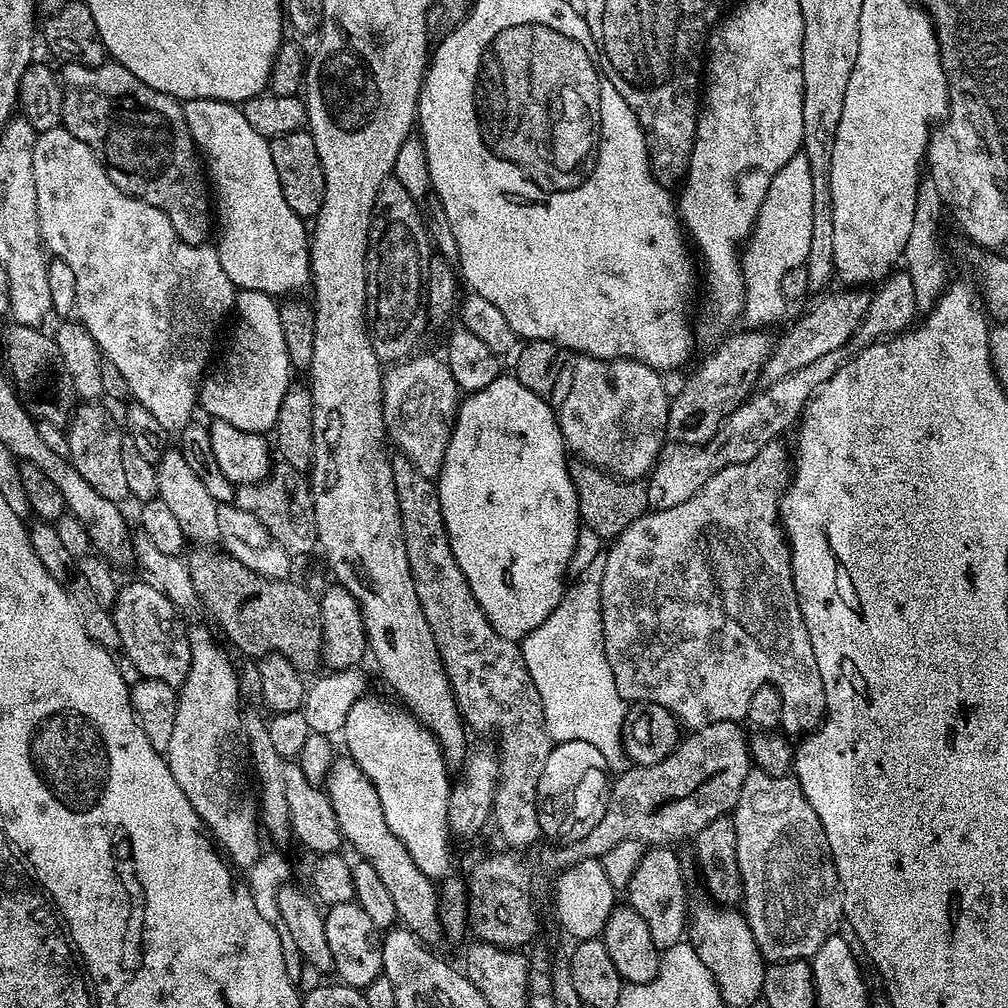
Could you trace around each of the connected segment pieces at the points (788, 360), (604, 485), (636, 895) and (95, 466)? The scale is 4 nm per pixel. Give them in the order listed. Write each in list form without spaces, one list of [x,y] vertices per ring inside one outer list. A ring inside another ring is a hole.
[[[848,286],[844,292],[832,292],[821,295],[817,304],[812,304],[778,339],[773,343],[768,361],[760,371],[759,383],[767,386],[786,378],[786,374],[794,374],[794,370],[802,370],[802,366],[810,366],[810,362],[822,358],[822,354],[843,349],[852,339],[866,310],[872,301],[872,292],[860,286]]]
[[[576,458],[568,465],[568,473],[574,482],[574,490],[578,494],[580,519],[583,527],[594,530],[601,541],[608,542],[620,536],[626,526],[634,523],[638,517],[649,511],[648,485],[640,480],[622,480],[592,464],[585,464]]]
[[[652,846],[638,862],[638,868],[630,878],[626,889],[627,903],[631,904],[646,921],[654,946],[661,950],[681,943],[686,936],[686,921],[690,916],[690,903],[684,893],[684,872],[680,869],[677,849],[672,846]]]
[[[84,402],[71,413],[66,425],[67,457],[74,470],[78,470],[78,474],[82,474],[82,478],[86,478],[86,482],[90,482],[90,486],[102,494],[102,498],[110,498],[110,502],[120,504],[129,499],[126,473],[122,467],[122,446],[126,436],[117,417],[115,420],[102,405],[100,402]]]

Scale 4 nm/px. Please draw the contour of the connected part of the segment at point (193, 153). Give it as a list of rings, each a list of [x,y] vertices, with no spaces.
[[[68,62],[63,68],[62,127],[74,134],[78,142],[86,142],[86,146],[90,146],[118,190],[137,196],[142,202],[166,213],[181,240],[188,244],[208,244],[208,231],[214,228],[214,204],[210,199],[210,184],[201,157],[186,126],[183,103],[174,96],[146,86],[142,78],[134,78],[130,70],[115,62],[105,62],[97,68]]]

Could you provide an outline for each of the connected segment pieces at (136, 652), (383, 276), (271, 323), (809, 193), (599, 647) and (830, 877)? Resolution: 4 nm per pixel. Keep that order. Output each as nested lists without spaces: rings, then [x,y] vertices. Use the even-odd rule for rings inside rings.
[[[147,579],[132,580],[129,584],[121,583],[116,590],[116,600],[112,603],[111,614],[114,618],[114,626],[118,626],[118,638],[120,639],[120,648],[127,655],[134,665],[140,671],[141,677],[146,680],[157,680],[166,682],[166,686],[180,689],[186,682],[190,674],[190,642],[188,641],[188,632],[186,628],[180,625],[178,609],[175,604],[170,602],[170,598],[157,588],[155,584]]]
[[[389,180],[384,184],[384,187],[380,189],[380,193],[377,198],[377,211],[376,215],[372,218],[372,228],[368,232],[368,238],[370,241],[370,255],[368,258],[368,333],[372,339],[372,345],[376,351],[376,357],[381,362],[399,362],[411,355],[413,355],[416,343],[420,340],[420,335],[426,332],[428,328],[428,318],[424,315],[424,270],[425,265],[422,262],[426,262],[432,255],[431,241],[428,238],[427,227],[423,217],[419,216],[417,205],[413,203],[410,196],[407,194],[404,186],[400,185],[395,180]]]
[[[258,290],[237,291],[235,320],[236,333],[228,348],[229,356],[217,372],[209,371],[200,381],[198,404],[209,412],[212,420],[230,422],[238,430],[268,434],[275,429],[278,406],[282,406],[282,398],[294,375],[282,334],[280,304]]]
[[[797,154],[774,174],[774,182],[766,190],[766,198],[756,214],[752,223],[751,232],[741,253],[741,268],[743,270],[744,300],[741,319],[749,329],[760,330],[769,327],[778,321],[786,312],[784,290],[782,288],[783,276],[794,267],[803,267],[806,254],[810,254],[810,229],[812,228],[812,208],[814,206],[814,189],[810,183],[810,162],[802,154]]]
[[[601,554],[586,566],[586,570],[575,573],[576,581],[569,583],[564,589],[564,597],[554,606],[550,618],[542,622],[531,634],[519,641],[520,653],[526,662],[526,670],[530,670],[530,678],[538,688],[538,698],[542,700],[546,730],[554,742],[590,742],[602,753],[609,773],[619,774],[629,767],[629,757],[624,754],[622,726],[626,702],[618,694],[618,686],[614,686],[614,674],[610,670],[610,662],[606,662],[604,649],[604,631],[602,630],[602,602],[600,601],[600,583],[602,570],[606,566],[606,558]]]
[[[759,770],[749,771],[746,782],[742,782],[740,797],[734,811],[731,813],[734,830],[738,838],[738,870],[742,874],[744,898],[742,911],[748,919],[750,930],[754,934],[754,942],[758,942],[758,950],[763,954],[765,961],[777,960],[808,960],[815,957],[816,952],[826,942],[828,937],[837,931],[842,924],[842,909],[840,907],[840,883],[836,877],[836,867],[832,861],[832,851],[826,842],[826,834],[822,830],[822,822],[818,822],[818,814],[814,814],[814,806],[810,806],[808,799],[802,794],[800,783],[791,775],[771,776]]]

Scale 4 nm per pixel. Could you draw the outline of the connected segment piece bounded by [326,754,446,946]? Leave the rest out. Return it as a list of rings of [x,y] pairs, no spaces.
[[[347,754],[337,755],[328,768],[326,793],[333,804],[343,839],[357,852],[359,859],[374,868],[383,885],[390,892],[396,909],[396,919],[408,928],[424,944],[436,946],[446,933],[440,921],[440,898],[437,885],[410,858],[410,850],[398,842],[394,830],[386,826],[386,814],[382,814],[382,802],[378,802],[378,790],[362,774],[362,770]]]

